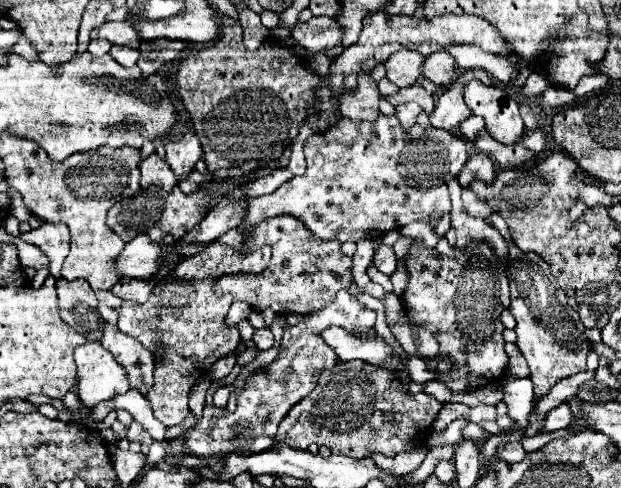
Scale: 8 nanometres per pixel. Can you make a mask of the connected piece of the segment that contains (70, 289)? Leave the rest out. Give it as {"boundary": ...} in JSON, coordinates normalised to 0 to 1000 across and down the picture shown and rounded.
{"boundary":[[[92,572],[95,645],[140,699],[159,699],[166,691],[166,650],[156,641],[156,613],[140,576]]]}

